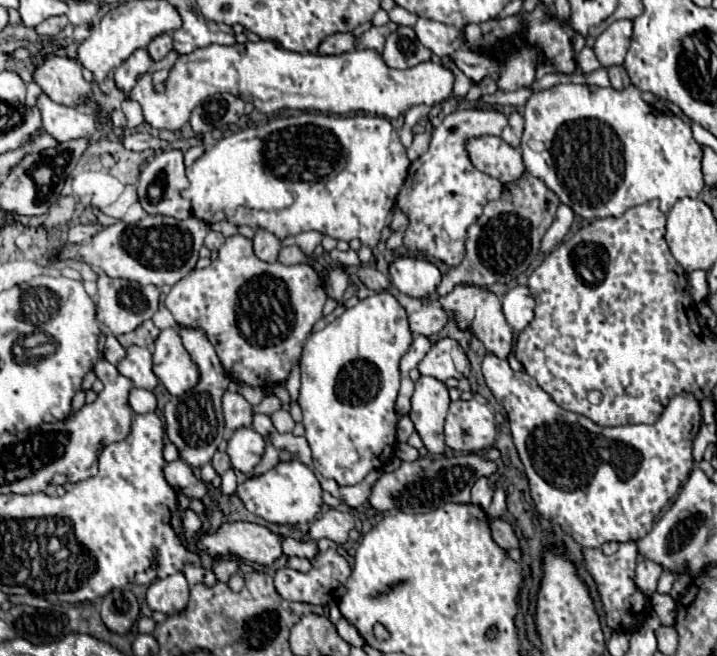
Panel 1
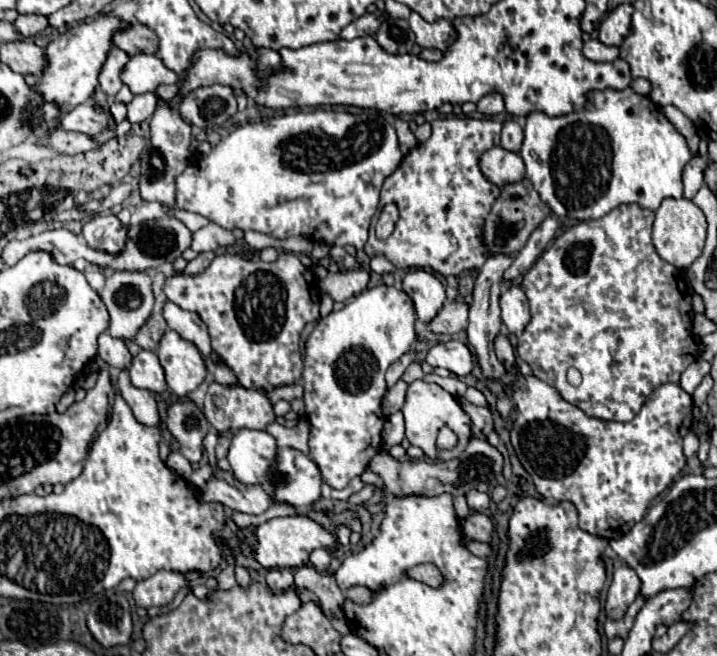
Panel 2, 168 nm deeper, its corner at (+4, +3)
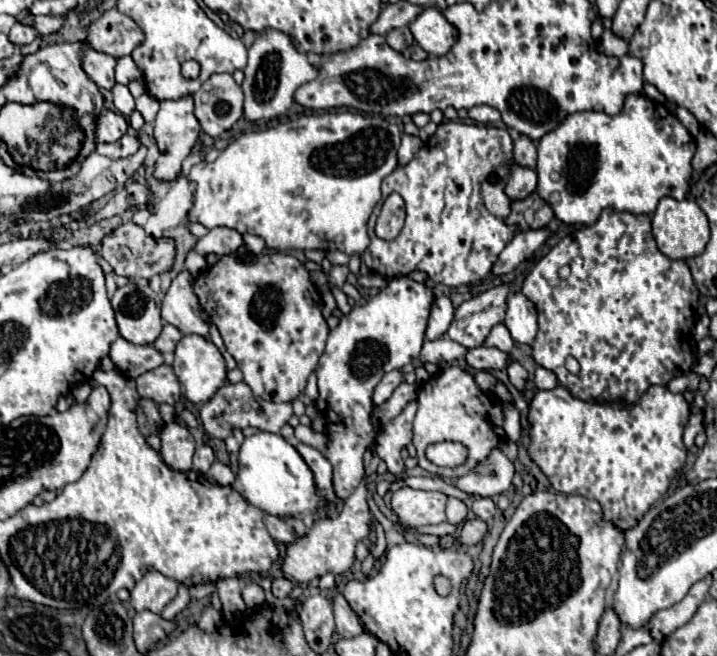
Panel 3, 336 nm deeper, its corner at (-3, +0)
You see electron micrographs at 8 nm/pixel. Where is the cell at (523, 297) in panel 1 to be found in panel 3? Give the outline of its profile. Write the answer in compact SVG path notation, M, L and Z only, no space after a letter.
M516 292L508 298L508 310L506 310L504 324L516 342L520 344L534 342L536 332L538 332L536 308L522 292Z

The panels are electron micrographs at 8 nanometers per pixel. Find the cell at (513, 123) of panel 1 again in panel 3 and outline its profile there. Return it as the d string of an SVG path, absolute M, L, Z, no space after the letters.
M518 136L514 142L514 160L518 166L536 170L536 146L526 136Z

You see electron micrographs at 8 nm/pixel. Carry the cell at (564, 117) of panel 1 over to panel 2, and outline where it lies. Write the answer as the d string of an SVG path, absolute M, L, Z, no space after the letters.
M631 87L623 91L605 89L589 91L587 99L593 103L593 109L573 111L561 117L547 117L545 113L533 111L527 115L525 139L521 147L521 157L527 167L527 179L533 183L541 199L551 207L557 217L575 217L575 219L601 219L611 209L623 203L639 203L643 209L657 211L661 201L667 197L683 197L683 169L691 161L691 151L685 143L685 137L673 127L673 123L657 109L657 105L643 95L635 93Z

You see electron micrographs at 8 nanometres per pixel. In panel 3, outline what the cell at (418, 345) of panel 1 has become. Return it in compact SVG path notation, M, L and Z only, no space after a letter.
M392 370L388 374L382 376L382 380L378 382L378 386L374 388L374 394L372 394L372 404L374 406L380 406L384 400L388 400L388 396L392 396L394 388L402 382L402 372L400 370Z

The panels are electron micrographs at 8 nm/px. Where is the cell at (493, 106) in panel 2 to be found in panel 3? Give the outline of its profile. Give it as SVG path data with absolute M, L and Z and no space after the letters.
M474 106L468 110L468 116L474 122L484 122L484 124L500 120L500 112L496 112L496 108L492 108L492 106Z

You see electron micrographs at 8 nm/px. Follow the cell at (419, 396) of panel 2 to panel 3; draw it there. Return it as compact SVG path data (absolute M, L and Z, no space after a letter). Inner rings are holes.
M458 366L442 368L436 376L430 376L428 382L420 384L416 400L418 400L418 412L414 418L412 444L416 446L416 452L418 452L418 466L428 470L430 474L444 476L444 478L450 478L452 482L456 482L460 476L468 474L482 460L486 460L494 448L502 448L502 444L506 442L506 434L502 428L504 412L502 412L500 402L496 402L494 398L484 394L476 382L472 386L472 374ZM472 390L474 390L474 396L472 396ZM444 440L462 442L468 448L468 462L464 466L440 468L424 456L424 450L428 444L436 444L436 442L444 442Z

